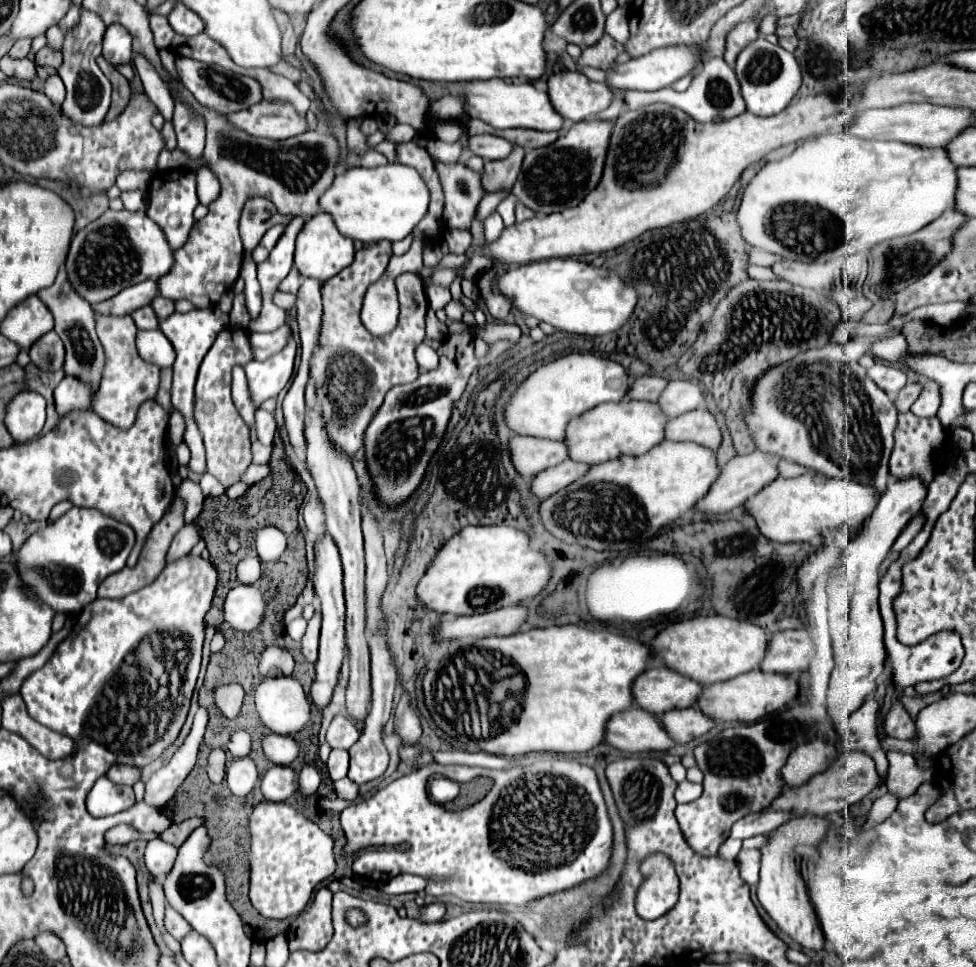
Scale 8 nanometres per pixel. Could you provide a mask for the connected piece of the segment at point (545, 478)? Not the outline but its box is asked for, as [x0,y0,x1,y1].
[531,460,591,500]

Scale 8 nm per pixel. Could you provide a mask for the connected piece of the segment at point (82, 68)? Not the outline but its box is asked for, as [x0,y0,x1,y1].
[57,10,111,128]

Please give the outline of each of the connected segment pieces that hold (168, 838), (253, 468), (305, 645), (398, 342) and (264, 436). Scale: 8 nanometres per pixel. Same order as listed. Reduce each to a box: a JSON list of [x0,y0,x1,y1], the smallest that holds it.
[[159,818,201,848],[241,464,269,486],[301,612,321,664],[311,240,429,456],[255,408,275,446]]

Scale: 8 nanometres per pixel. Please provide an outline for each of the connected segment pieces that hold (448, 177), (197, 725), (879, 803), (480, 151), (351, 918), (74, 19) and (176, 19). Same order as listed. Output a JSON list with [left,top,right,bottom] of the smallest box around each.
[[437,164,483,230],[145,708,209,806],[865,792,899,828],[469,136,513,160],[345,908,367,928],[59,4,81,34],[167,2,203,36]]

